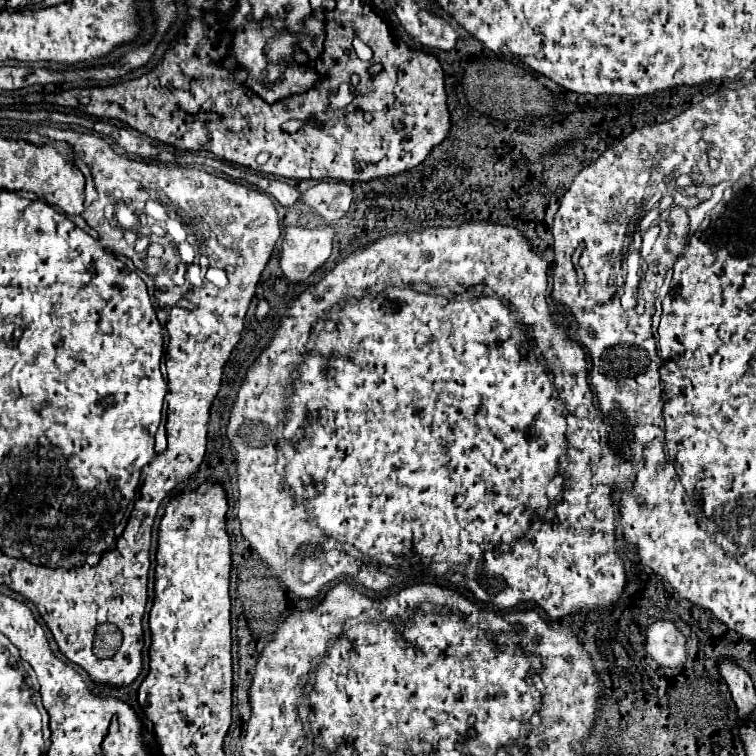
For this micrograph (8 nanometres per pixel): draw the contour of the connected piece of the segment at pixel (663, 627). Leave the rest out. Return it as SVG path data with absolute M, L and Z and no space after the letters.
M656 621L646 629L646 653L660 667L682 667L686 663L686 637L672 621Z

